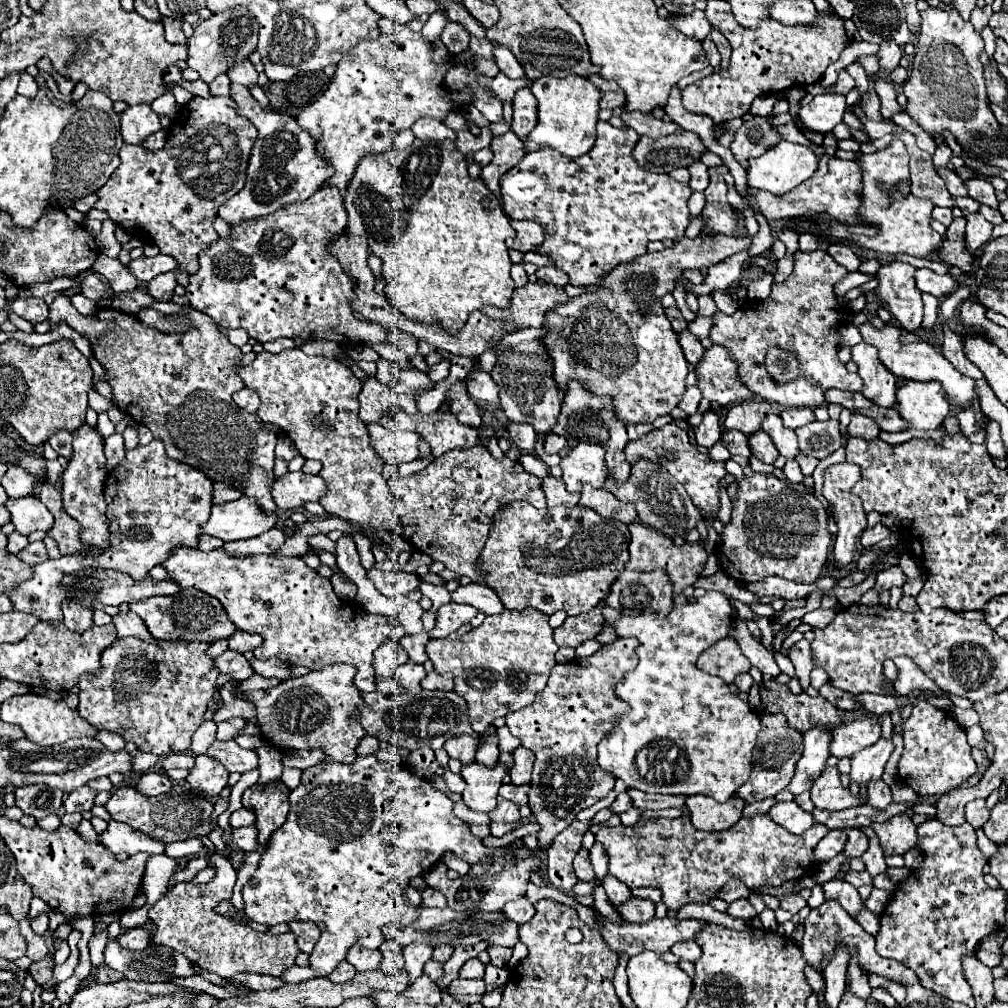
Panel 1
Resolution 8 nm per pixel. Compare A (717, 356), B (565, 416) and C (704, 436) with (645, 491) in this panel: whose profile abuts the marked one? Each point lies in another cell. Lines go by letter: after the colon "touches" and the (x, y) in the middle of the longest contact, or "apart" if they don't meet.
A: apart
B: touches (623, 480)
C: apart

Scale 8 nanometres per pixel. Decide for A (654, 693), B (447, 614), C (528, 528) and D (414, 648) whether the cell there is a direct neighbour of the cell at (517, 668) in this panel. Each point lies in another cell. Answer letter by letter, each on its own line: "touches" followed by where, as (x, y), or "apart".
A: apart
B: touches (442, 638)
C: touches (527, 606)
D: touches (425, 649)

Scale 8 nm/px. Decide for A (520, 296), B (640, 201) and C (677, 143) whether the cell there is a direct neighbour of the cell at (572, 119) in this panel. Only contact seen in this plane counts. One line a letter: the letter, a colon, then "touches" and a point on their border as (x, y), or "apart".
A: apart
B: touches (563, 154)
C: apart

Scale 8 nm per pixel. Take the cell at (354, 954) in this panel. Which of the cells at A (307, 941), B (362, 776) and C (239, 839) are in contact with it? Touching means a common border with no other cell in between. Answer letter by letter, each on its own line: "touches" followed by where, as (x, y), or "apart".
A: apart
B: touches (360, 946)
C: apart

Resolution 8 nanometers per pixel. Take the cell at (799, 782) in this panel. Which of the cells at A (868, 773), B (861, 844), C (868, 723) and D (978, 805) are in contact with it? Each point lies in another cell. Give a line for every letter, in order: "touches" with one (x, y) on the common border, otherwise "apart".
A: apart
B: apart
C: touches (830, 742)
D: apart

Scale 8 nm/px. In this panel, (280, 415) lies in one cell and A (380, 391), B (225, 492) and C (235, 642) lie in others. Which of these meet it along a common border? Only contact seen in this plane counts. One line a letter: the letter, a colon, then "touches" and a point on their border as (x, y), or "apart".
A: touches (358, 406)
B: apart
C: apart

